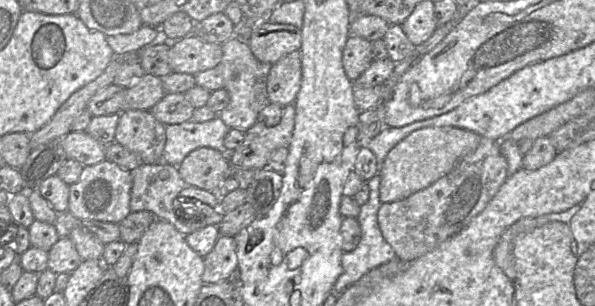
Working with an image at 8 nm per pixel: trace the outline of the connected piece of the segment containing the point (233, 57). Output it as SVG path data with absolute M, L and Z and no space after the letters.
M233 36L222 44L223 57L218 66L224 77L224 89L227 90L230 102L218 117L231 129L246 132L258 122L259 112L255 111L255 83L260 79L260 68L257 58L253 55L247 41Z

